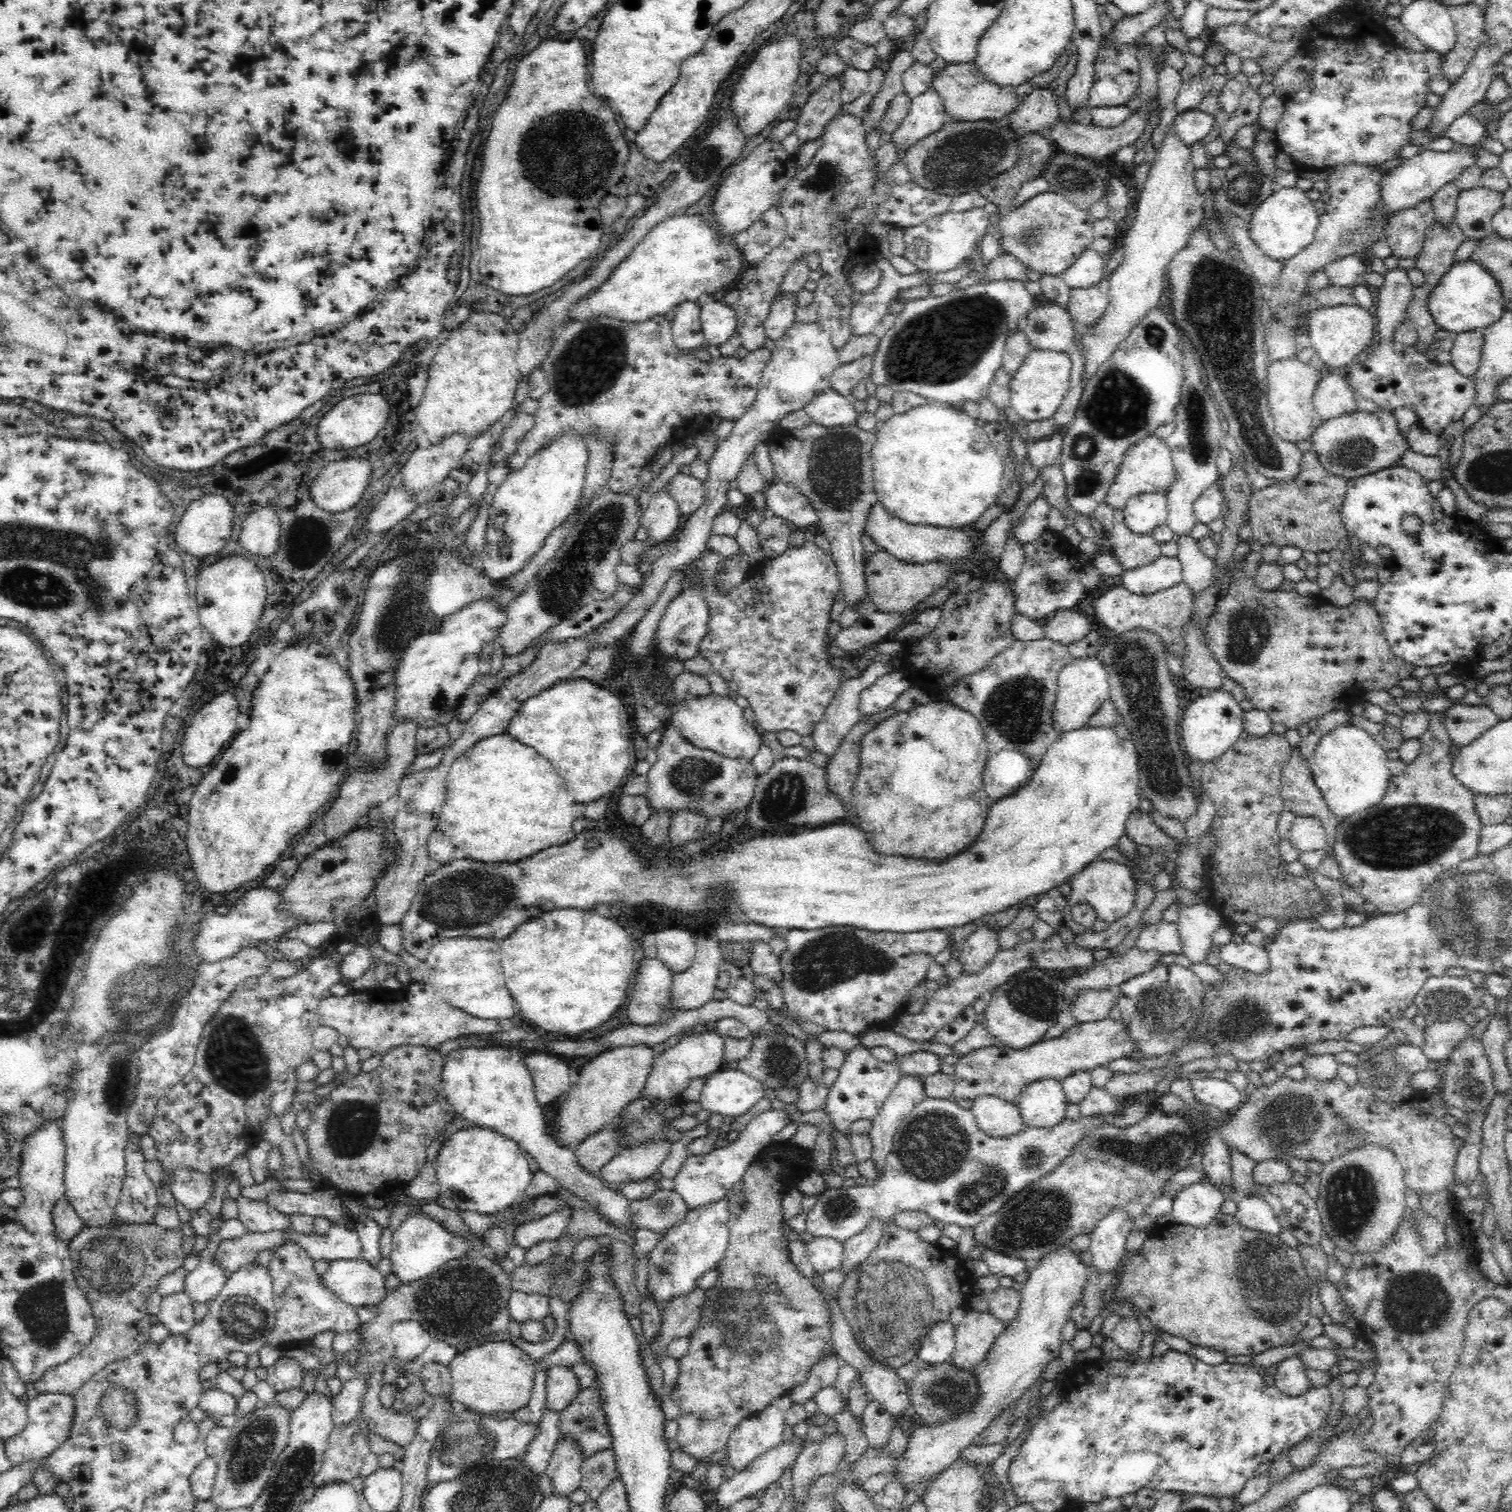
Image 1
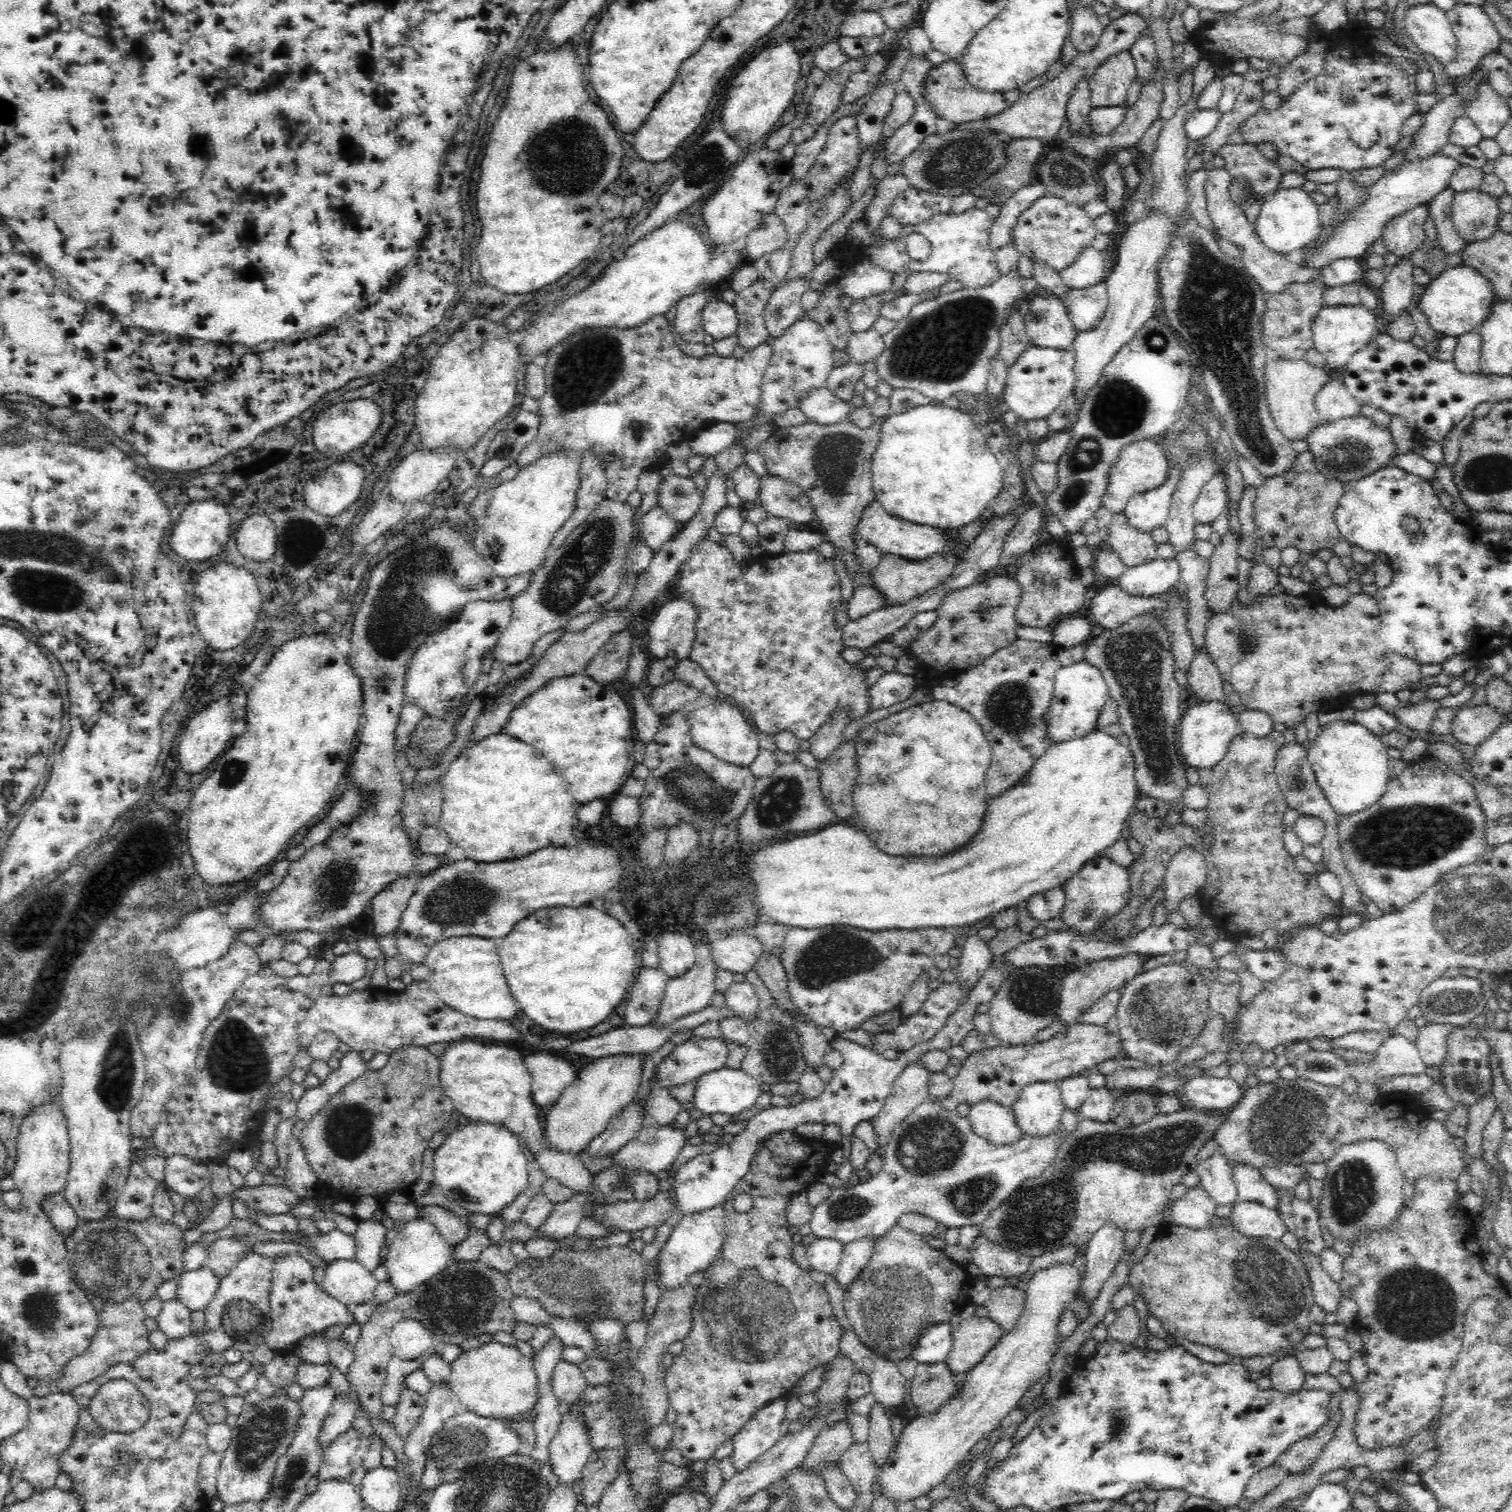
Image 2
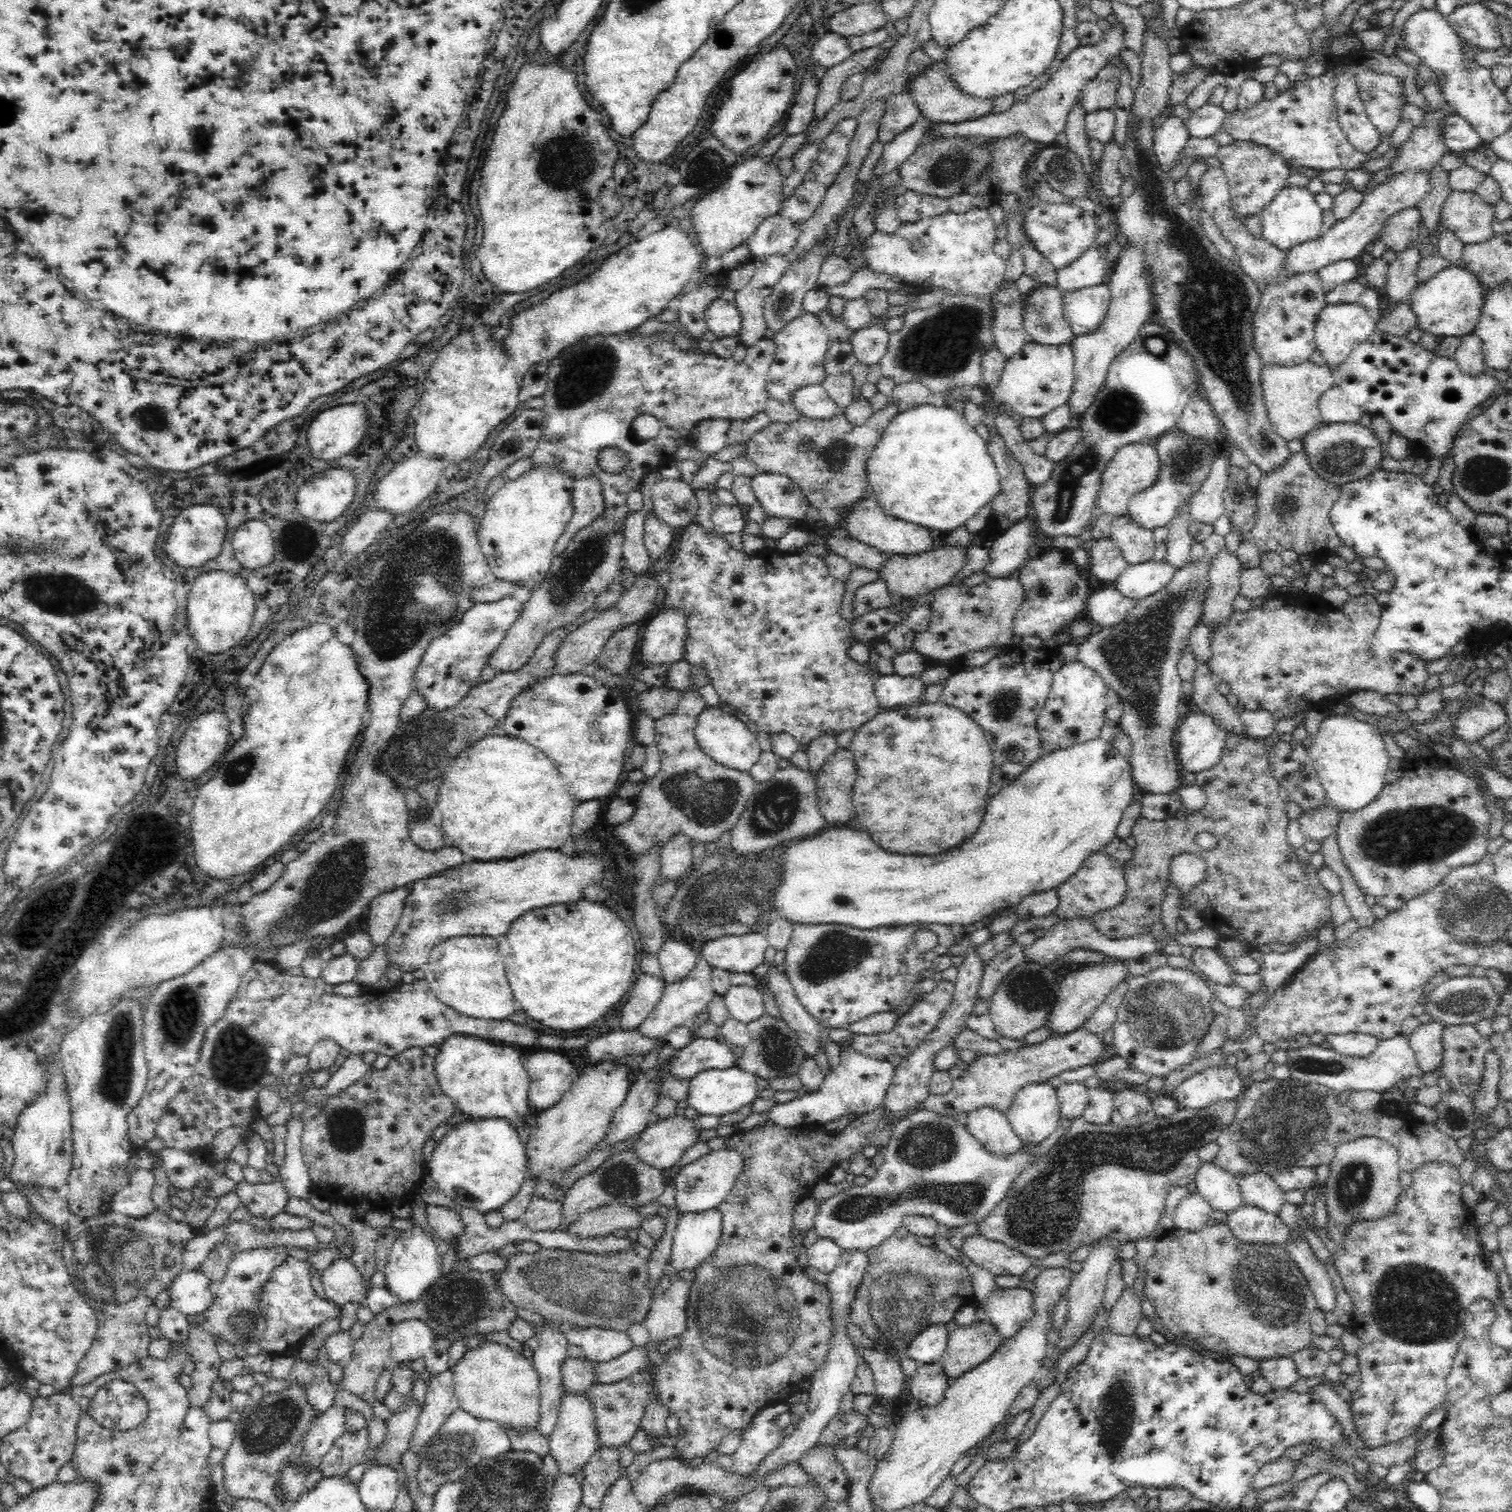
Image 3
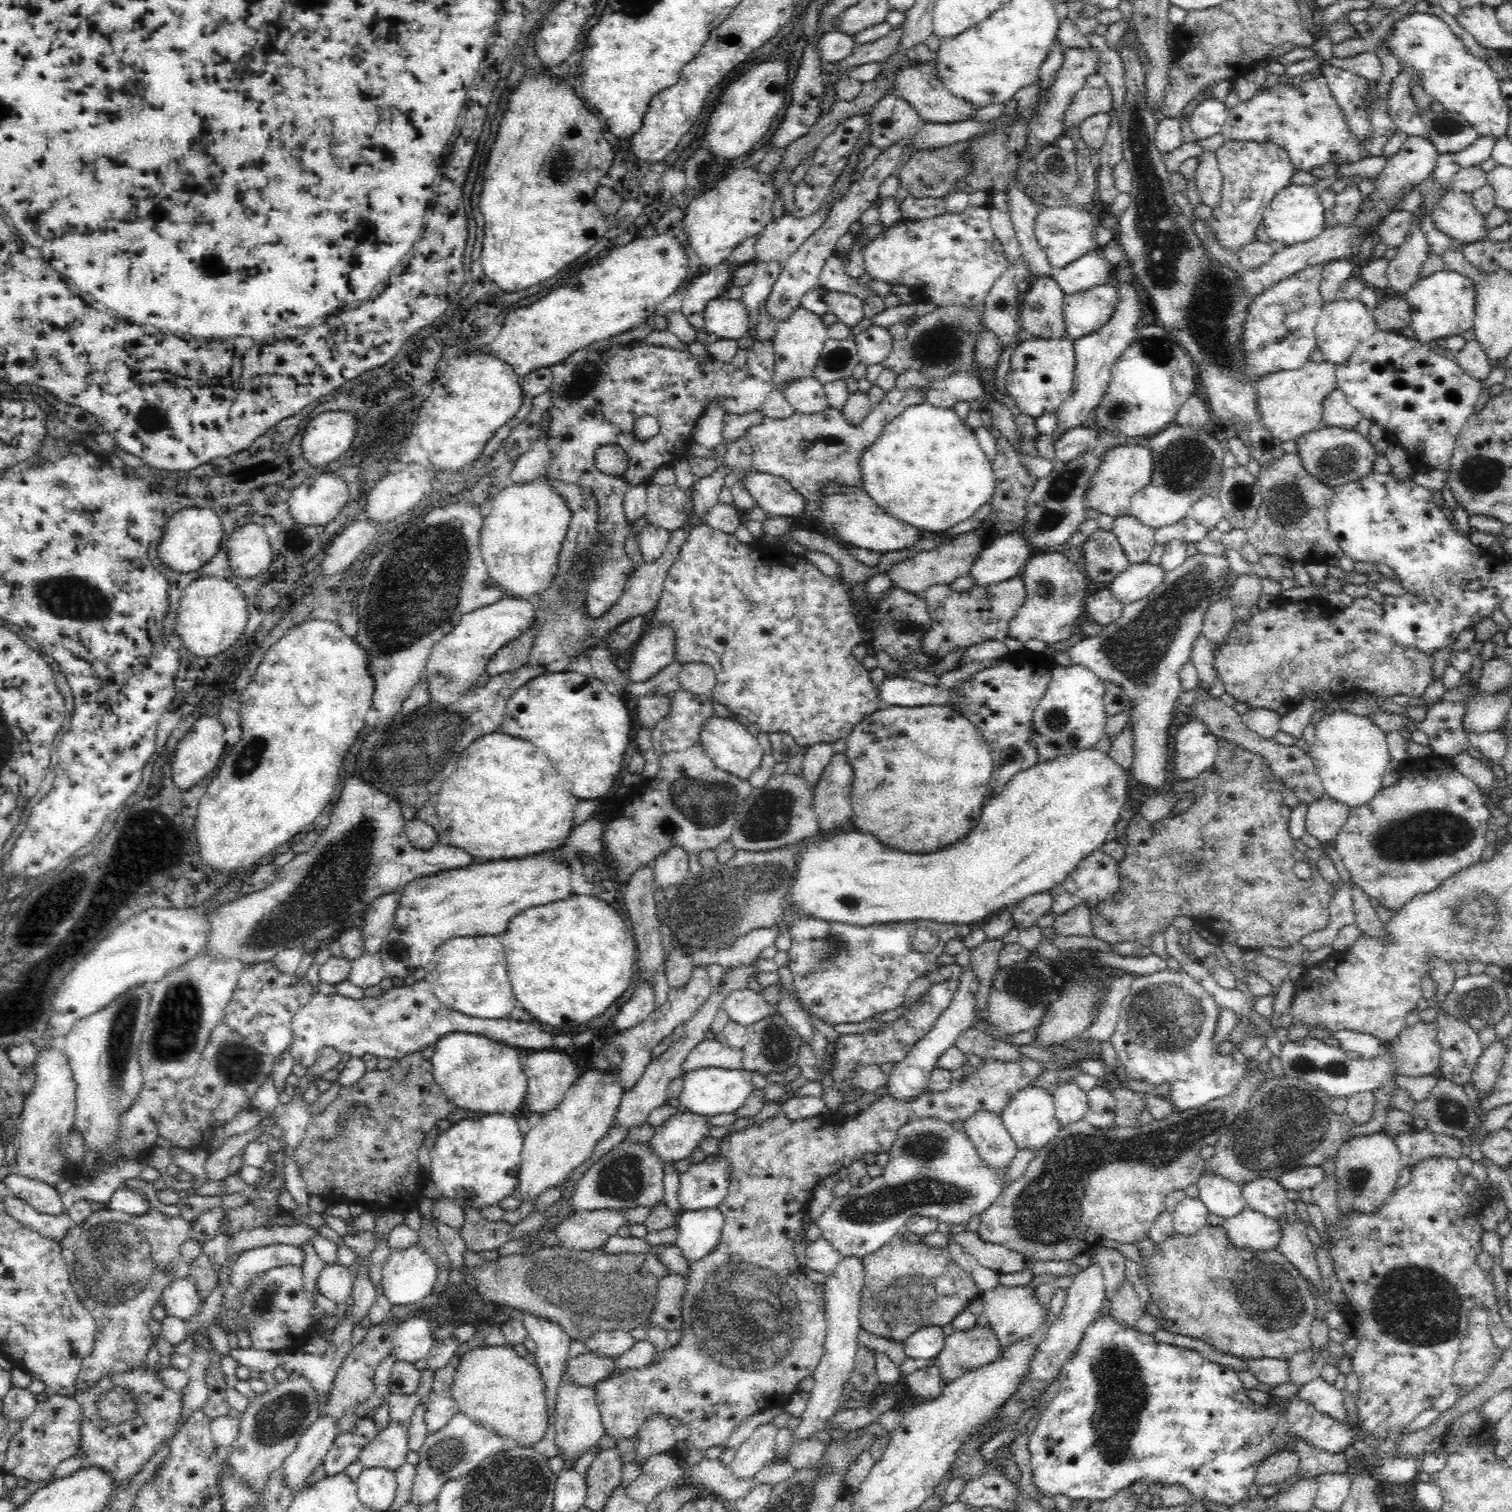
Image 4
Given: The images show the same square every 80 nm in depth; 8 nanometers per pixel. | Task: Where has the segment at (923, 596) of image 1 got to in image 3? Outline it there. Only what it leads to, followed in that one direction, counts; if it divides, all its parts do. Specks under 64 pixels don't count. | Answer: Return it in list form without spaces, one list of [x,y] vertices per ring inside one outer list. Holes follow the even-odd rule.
[[[938,547],[913,557],[887,555],[885,564],[878,570],[878,579],[884,582],[895,602],[925,595],[940,587],[946,587],[966,562],[966,551],[958,547]]]

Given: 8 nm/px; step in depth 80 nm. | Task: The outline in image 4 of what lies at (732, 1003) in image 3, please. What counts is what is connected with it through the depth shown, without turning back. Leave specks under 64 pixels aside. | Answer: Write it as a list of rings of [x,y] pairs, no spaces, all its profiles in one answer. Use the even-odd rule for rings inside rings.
[[[748,987],[734,989],[725,998],[722,1007],[729,1014],[730,1021],[746,1028],[778,1011],[778,1004],[768,1006],[760,993]]]

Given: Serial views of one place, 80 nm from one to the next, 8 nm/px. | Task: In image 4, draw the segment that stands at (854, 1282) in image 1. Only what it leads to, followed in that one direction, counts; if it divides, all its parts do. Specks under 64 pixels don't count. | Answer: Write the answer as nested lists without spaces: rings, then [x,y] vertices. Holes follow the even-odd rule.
[[[904,1230],[896,1232],[876,1252],[863,1257],[863,1263],[866,1276],[861,1290],[859,1323],[862,1330],[886,1340],[902,1343],[912,1336],[912,1331],[924,1326],[950,1324],[958,1314],[968,1308],[972,1300],[982,1296],[982,1292],[976,1288],[974,1281],[954,1262],[947,1249],[922,1242],[910,1242],[904,1238]]]

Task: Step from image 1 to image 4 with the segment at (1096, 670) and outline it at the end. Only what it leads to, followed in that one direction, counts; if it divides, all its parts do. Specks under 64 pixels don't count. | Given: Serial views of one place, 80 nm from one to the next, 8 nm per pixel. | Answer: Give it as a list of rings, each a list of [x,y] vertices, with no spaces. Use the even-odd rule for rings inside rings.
[[[1055,664],[1051,682],[1036,712],[1033,714],[1032,742],[1038,749],[1039,760],[1052,759],[1059,754],[1068,754],[1076,749],[1093,747],[1104,733],[1105,682],[1095,672],[1082,665],[1061,666]]]

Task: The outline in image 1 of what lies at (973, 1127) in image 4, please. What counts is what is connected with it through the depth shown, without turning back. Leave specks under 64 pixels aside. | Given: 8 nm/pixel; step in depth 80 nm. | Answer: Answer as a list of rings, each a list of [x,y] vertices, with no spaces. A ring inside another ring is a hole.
[[[992,1094],[976,1098],[971,1111],[980,1130],[992,1137],[1007,1137],[1026,1127],[1017,1102],[1005,1102]]]

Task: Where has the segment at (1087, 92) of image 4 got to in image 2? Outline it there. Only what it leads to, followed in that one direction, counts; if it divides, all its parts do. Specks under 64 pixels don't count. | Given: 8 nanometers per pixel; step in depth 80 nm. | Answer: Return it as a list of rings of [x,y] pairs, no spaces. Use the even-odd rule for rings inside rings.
[[[1130,49],[1109,54],[1090,77],[1091,109],[1126,104],[1130,84],[1137,78],[1135,69]]]

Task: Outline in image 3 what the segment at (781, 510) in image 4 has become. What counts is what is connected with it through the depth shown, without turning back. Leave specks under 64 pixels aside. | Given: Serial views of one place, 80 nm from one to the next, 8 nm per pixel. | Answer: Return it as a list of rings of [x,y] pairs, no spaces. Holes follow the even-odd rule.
[[[760,473],[752,477],[757,502],[774,518],[804,520],[810,502],[792,479],[781,474]]]

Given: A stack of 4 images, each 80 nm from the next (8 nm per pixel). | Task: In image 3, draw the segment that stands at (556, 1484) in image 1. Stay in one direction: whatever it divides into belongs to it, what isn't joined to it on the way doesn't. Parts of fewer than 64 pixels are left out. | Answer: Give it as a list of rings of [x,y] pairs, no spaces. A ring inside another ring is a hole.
[[[586,1393],[578,1396],[563,1396],[560,1400],[558,1422],[548,1438],[549,1454],[554,1456],[560,1474],[575,1476],[576,1470],[588,1464],[590,1457],[600,1448],[597,1441],[597,1430],[594,1413],[591,1411]]]

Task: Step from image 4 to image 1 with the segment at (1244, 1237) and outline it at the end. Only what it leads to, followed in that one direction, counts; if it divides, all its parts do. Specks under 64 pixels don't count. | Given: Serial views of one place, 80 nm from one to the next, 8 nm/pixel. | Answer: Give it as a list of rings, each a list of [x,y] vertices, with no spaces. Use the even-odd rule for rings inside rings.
[[[1258,1195],[1235,1197],[1236,1219],[1248,1229],[1264,1231],[1273,1235],[1280,1234],[1281,1224],[1271,1206]]]

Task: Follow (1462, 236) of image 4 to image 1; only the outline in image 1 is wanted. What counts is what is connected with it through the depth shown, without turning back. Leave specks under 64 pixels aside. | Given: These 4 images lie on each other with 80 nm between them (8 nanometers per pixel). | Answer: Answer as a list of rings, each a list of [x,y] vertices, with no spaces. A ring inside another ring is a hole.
[[[1479,187],[1459,192],[1455,220],[1464,231],[1466,240],[1479,241],[1495,234],[1492,218],[1503,208],[1503,192]]]

